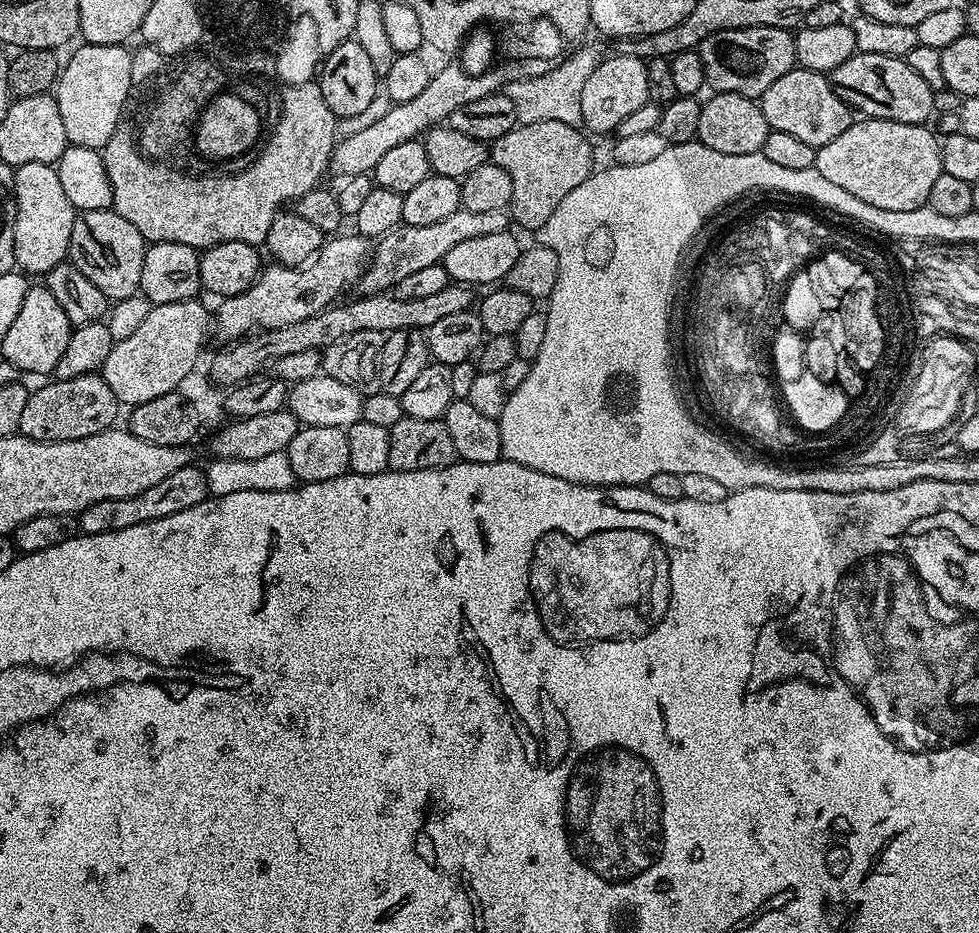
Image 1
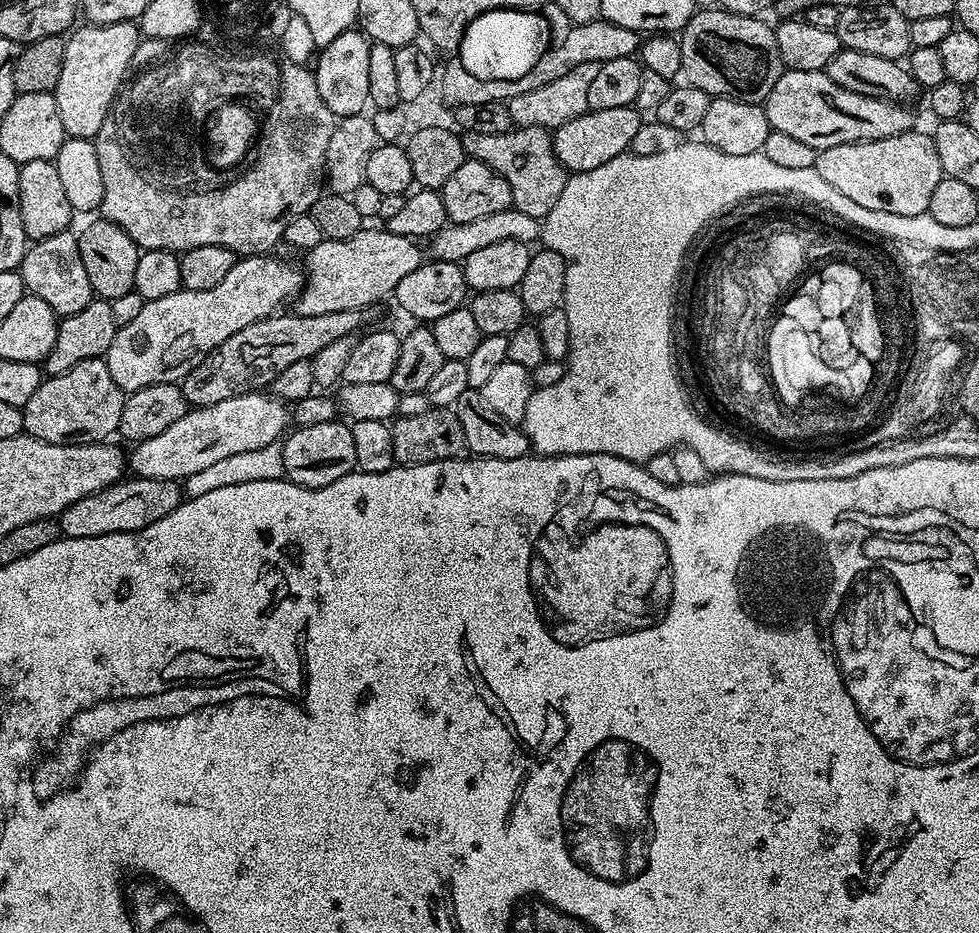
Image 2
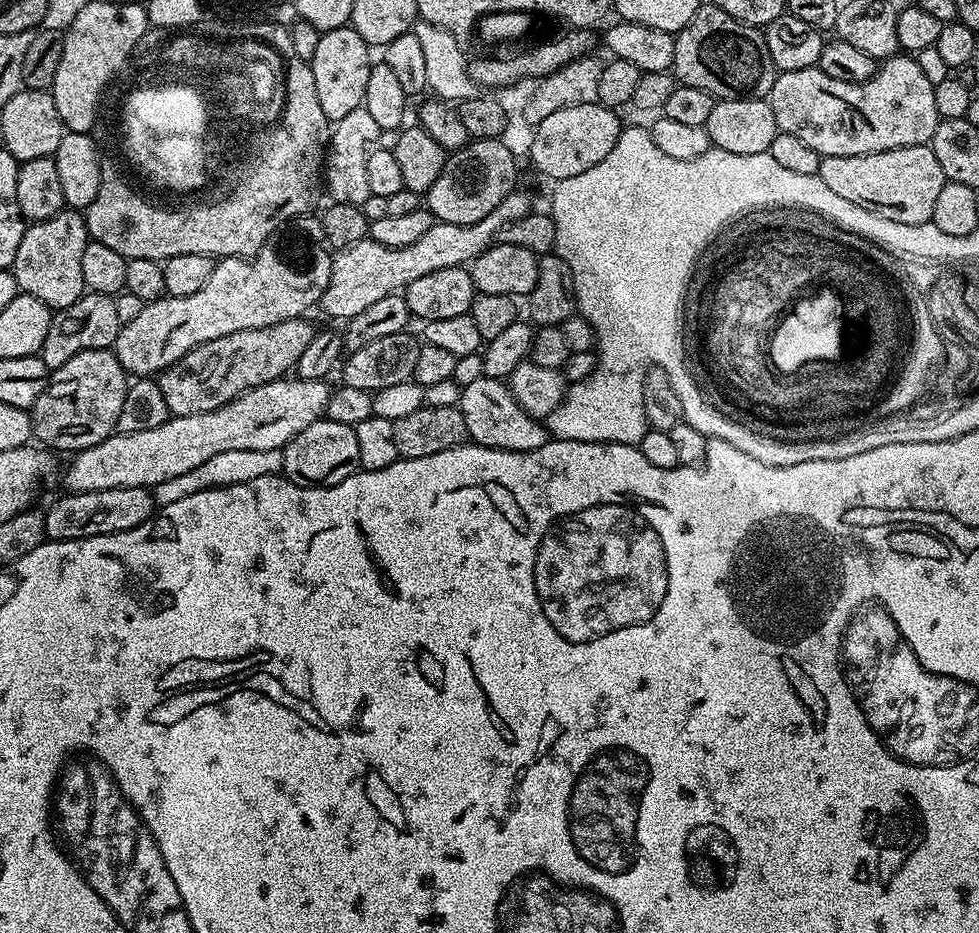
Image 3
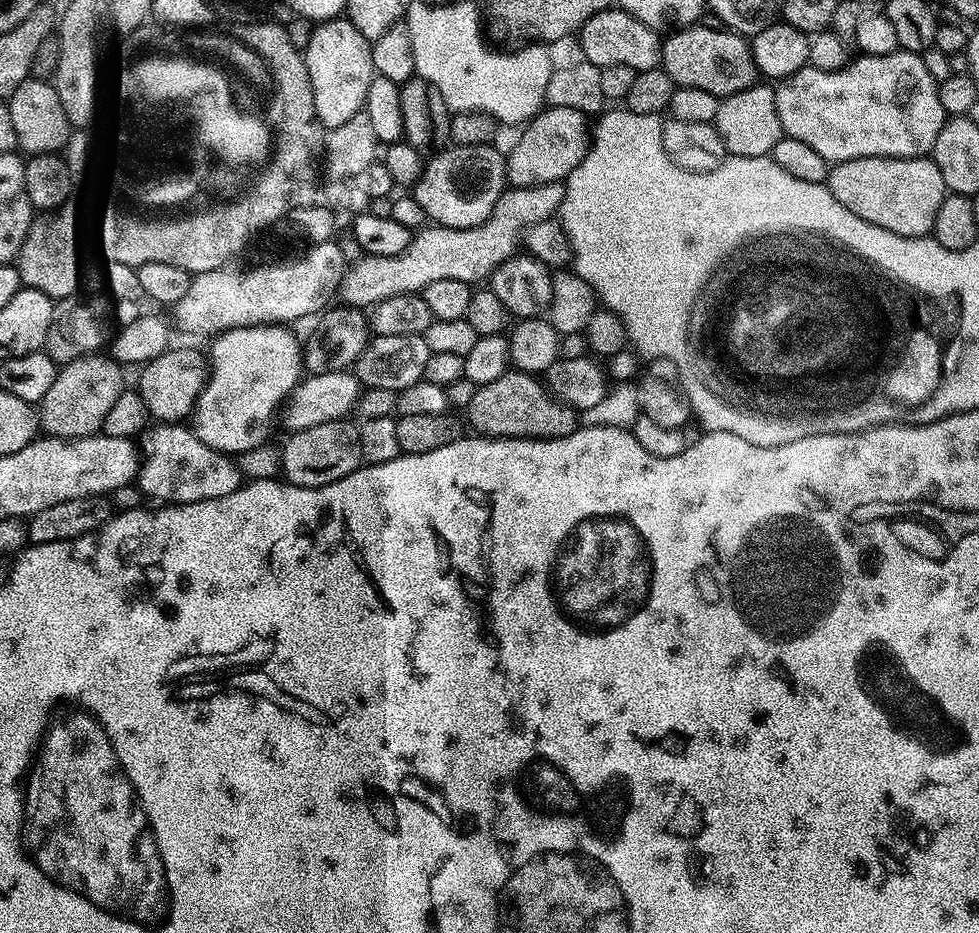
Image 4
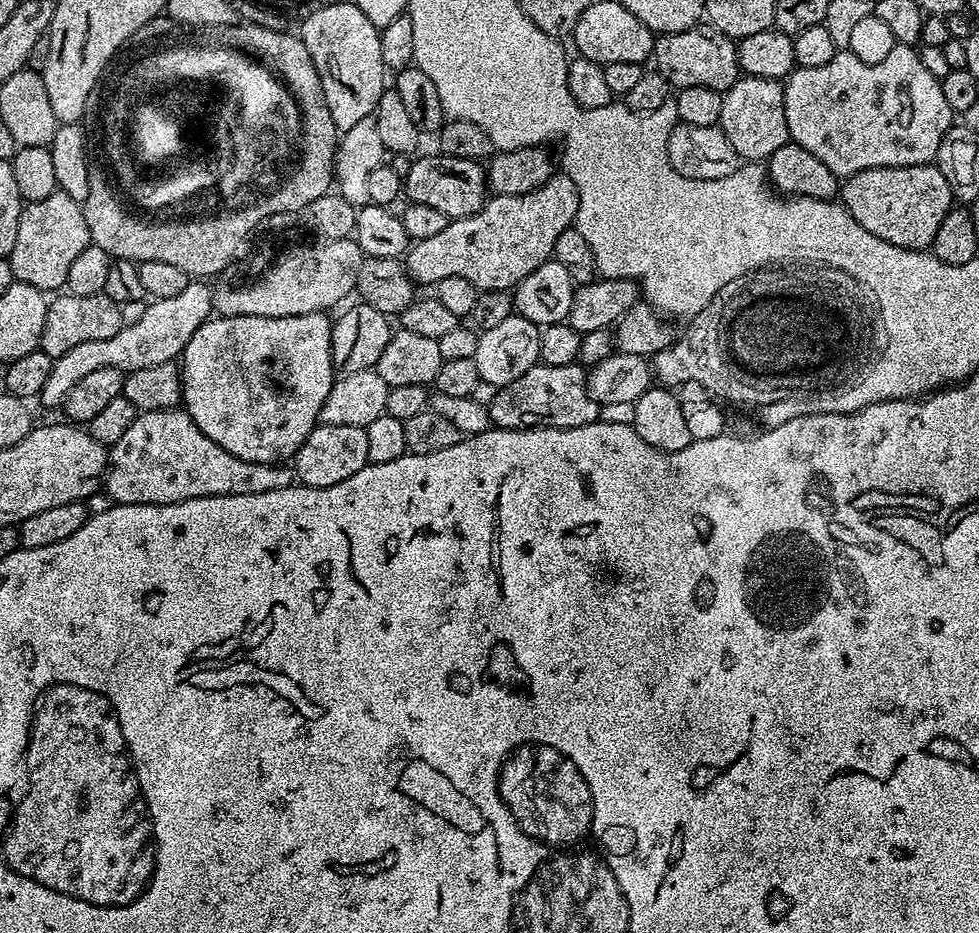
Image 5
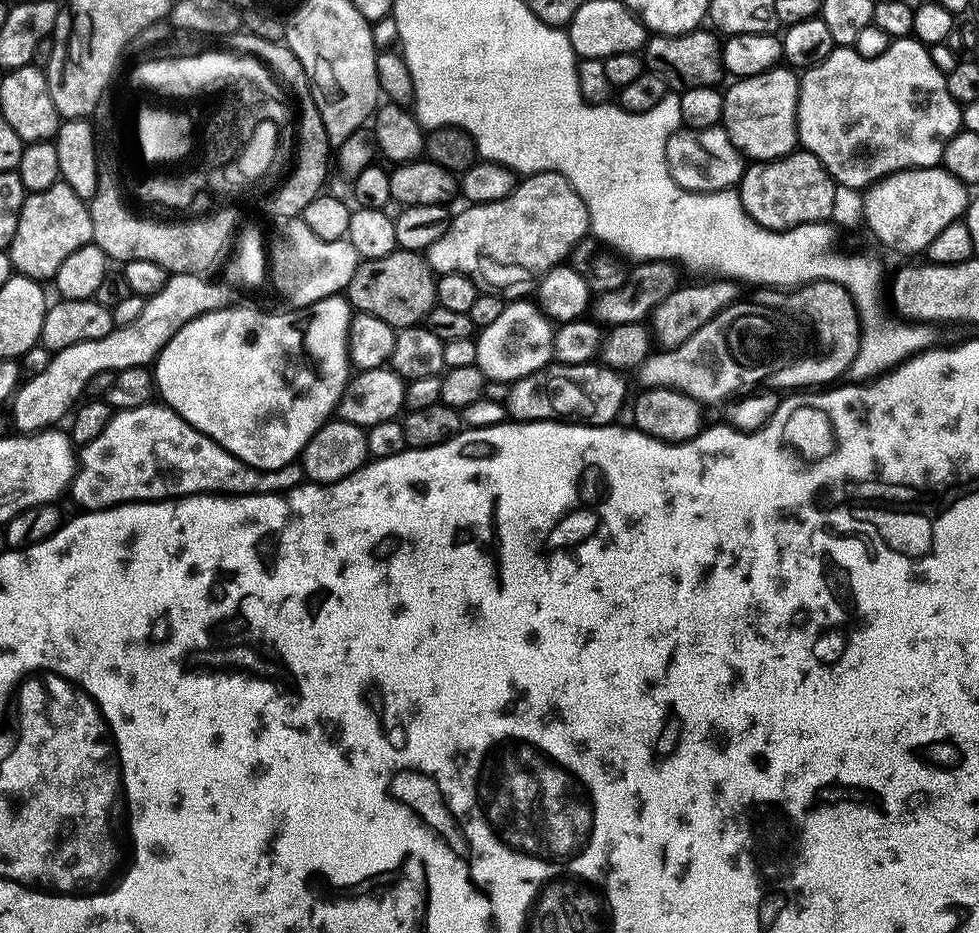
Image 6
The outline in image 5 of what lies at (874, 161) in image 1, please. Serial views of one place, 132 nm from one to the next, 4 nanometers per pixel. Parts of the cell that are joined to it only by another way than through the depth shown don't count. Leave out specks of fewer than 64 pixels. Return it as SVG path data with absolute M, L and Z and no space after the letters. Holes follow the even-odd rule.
M932 164L862 170L843 181L838 196L843 208L870 234L899 248L917 250L931 249L942 218L954 207L950 182Z

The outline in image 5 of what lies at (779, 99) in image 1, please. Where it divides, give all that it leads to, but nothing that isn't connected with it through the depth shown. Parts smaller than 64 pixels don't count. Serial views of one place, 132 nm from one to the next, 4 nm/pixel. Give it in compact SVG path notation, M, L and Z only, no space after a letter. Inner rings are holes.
M897 46L882 62L873 65L866 65L849 50L840 50L826 66L797 67L788 73L783 85L791 143L810 150L837 178L871 168L932 164L942 138L954 124L954 113L946 106L940 82L922 66L919 51L912 46Z

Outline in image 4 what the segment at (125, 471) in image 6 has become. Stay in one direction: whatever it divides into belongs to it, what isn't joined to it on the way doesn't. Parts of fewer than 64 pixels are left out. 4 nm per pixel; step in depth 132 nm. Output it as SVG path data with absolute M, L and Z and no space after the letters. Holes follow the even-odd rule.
M161 423L142 444L142 463L138 473L138 485L148 496L165 505L202 502L210 498L222 498L234 494L242 483L237 461L231 455L206 446L196 437L191 427Z

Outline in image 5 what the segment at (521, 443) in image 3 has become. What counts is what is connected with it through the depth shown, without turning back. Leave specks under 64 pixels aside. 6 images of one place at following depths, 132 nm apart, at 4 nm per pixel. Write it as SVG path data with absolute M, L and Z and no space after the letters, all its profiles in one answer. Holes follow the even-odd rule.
M536 363L522 378L491 393L488 418L498 428L581 428L600 420L602 405L587 389L587 375L579 363L550 366Z

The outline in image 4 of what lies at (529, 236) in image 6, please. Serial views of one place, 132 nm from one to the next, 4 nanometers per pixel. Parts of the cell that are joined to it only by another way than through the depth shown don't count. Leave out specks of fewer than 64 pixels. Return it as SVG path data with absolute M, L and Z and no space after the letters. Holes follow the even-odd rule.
M533 184L531 188L509 187L500 195L490 218L473 228L441 228L439 226L424 226L413 235L410 246L406 252L397 256L369 256L361 255L356 265L345 271L338 292L344 295L343 303L361 310L398 294L423 293L430 282L438 282L438 278L458 278L458 282L466 282L475 285L484 282L504 260L508 260L517 251L521 243L524 231L534 222L542 222L555 217L560 210L560 203L564 197L564 184Z

